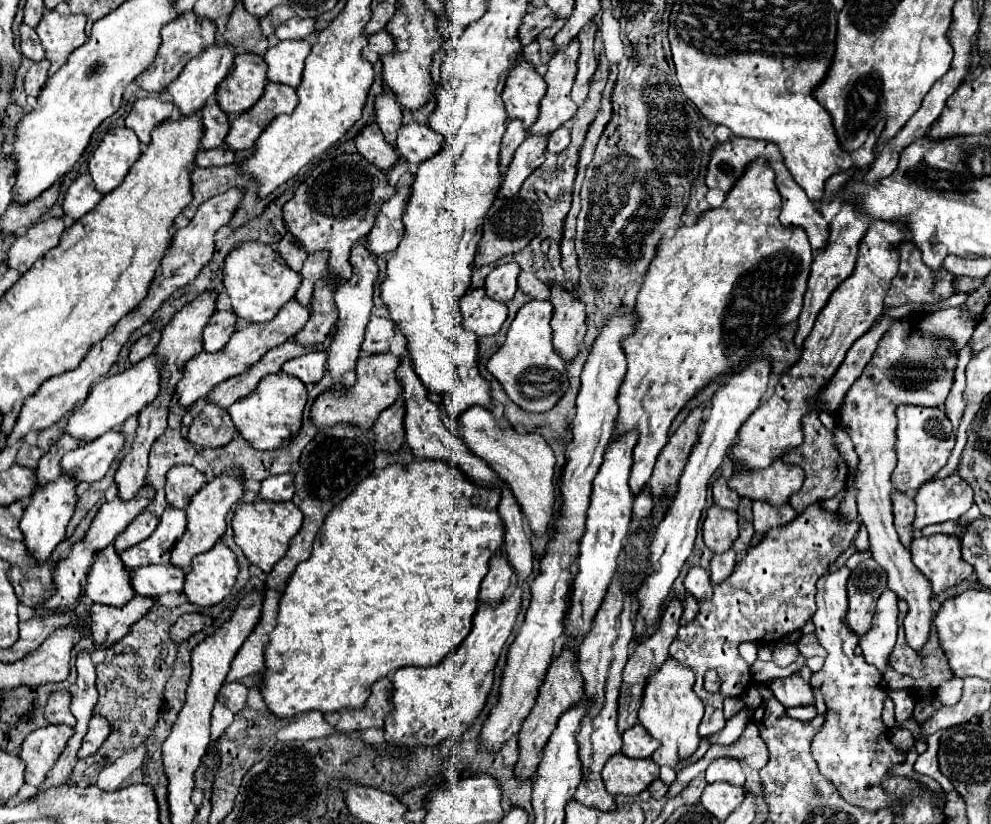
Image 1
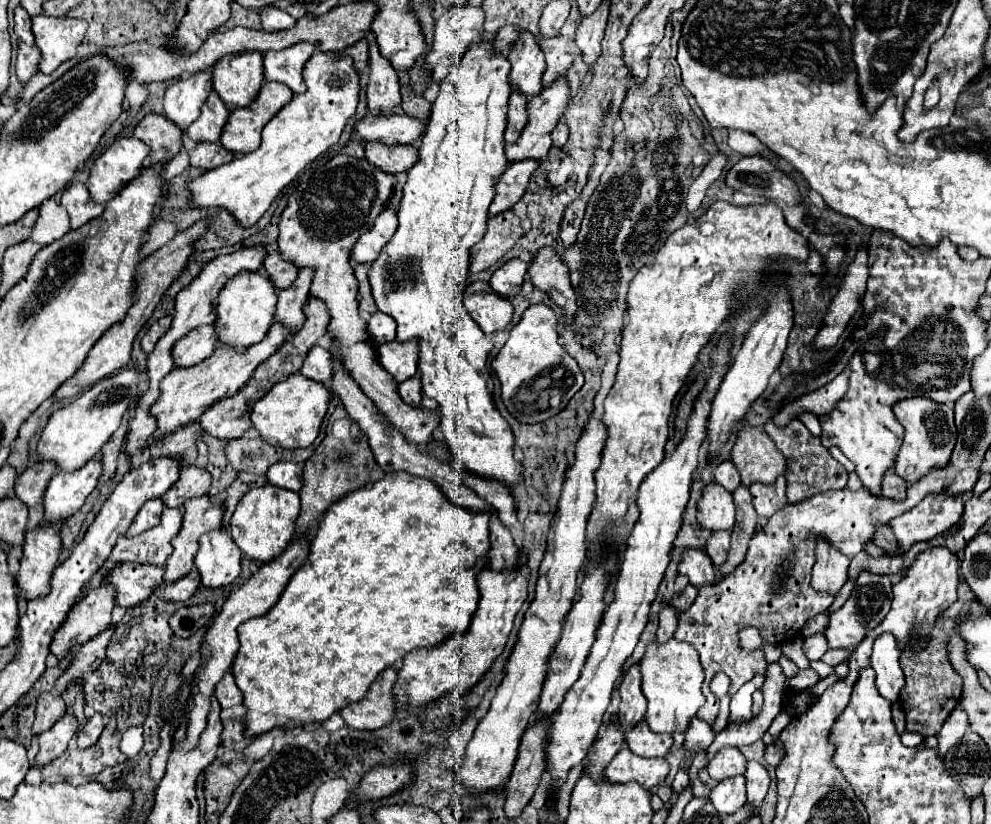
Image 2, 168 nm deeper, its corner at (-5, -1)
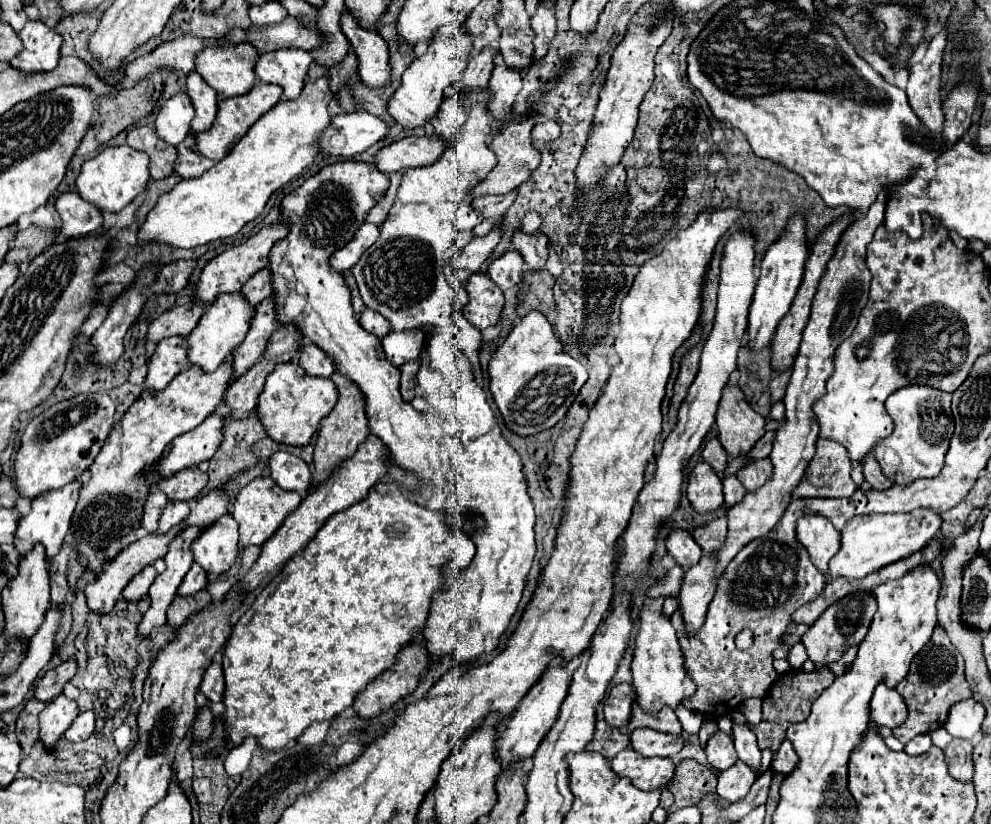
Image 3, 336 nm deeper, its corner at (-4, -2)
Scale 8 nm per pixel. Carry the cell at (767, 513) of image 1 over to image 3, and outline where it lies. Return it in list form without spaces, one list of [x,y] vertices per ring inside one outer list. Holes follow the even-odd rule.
[[[764,458],[764,460],[756,460],[756,462],[750,462],[748,466],[744,466],[736,478],[744,484],[746,490],[756,490],[760,488],[772,474],[772,464],[770,464],[770,458]]]

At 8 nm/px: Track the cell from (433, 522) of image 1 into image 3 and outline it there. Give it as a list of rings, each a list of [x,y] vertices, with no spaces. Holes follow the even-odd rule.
[[[378,482],[376,486],[372,486],[372,490],[368,492],[368,496],[364,500],[356,502],[354,506],[350,506],[344,512],[332,514],[328,518],[328,522],[324,522],[324,526],[316,532],[316,538],[308,546],[304,546],[304,550],[296,558],[292,558],[292,562],[288,562],[288,566],[284,566],[284,570],[280,570],[266,588],[262,588],[258,592],[252,606],[236,622],[232,636],[228,638],[228,642],[222,650],[222,668],[224,668],[224,680],[226,680],[224,698],[222,698],[222,702],[224,702],[222,722],[226,728],[226,740],[230,744],[240,744],[244,738],[254,736],[258,740],[260,748],[280,750],[290,740],[296,740],[312,722],[332,720],[344,708],[352,706],[356,694],[360,690],[364,690],[364,686],[368,682],[372,682],[378,674],[388,670],[396,662],[396,654],[404,646],[408,646],[410,642],[420,638],[420,634],[426,626],[428,612],[430,612],[432,594],[438,588],[442,588],[446,582],[444,576],[440,574],[440,566],[450,562],[454,552],[462,546],[466,546],[466,550],[470,548],[470,552],[474,550],[472,540],[468,536],[460,534],[458,530],[454,530],[452,526],[448,526],[448,522],[444,520],[444,516],[440,512],[422,508],[416,502],[408,500],[404,494],[400,494],[400,490],[396,488],[394,482]]]

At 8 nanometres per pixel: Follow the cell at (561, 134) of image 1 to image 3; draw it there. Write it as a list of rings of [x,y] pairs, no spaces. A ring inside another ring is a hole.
[[[540,120],[532,128],[532,140],[534,140],[534,144],[538,144],[538,142],[550,142],[550,140],[556,140],[558,136],[560,136],[560,126],[556,122],[552,122],[552,120]]]

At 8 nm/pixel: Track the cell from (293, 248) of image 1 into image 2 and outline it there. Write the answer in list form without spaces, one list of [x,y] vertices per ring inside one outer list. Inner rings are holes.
[[[277,249],[269,251],[269,255],[263,261],[263,267],[271,275],[277,289],[287,289],[289,285],[293,285],[293,281],[297,279],[297,273],[299,273],[297,265],[289,265],[289,261],[285,261]]]

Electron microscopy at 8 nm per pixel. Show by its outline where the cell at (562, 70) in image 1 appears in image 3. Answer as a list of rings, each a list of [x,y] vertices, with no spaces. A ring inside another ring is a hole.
[[[536,114],[530,116],[524,122],[506,124],[502,128],[502,134],[492,138],[490,150],[496,154],[498,162],[488,172],[488,178],[484,178],[484,182],[480,182],[480,186],[476,186],[476,190],[472,190],[474,198],[486,196],[486,194],[508,194],[510,190],[518,188],[520,182],[524,182],[532,174],[532,170],[536,170],[536,166],[540,164],[540,152],[532,146],[532,138],[530,138],[530,132],[532,132],[534,124],[536,124]]]

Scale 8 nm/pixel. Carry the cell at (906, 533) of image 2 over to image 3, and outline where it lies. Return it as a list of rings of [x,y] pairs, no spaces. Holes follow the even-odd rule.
[[[918,508],[912,514],[862,514],[862,516],[856,516],[852,520],[848,520],[848,526],[844,526],[844,530],[840,532],[840,550],[832,558],[826,576],[828,578],[842,576],[846,580],[858,580],[858,578],[868,576],[870,572],[880,570],[882,566],[888,566],[902,558],[908,558],[910,554],[918,552],[920,548],[924,548],[928,544],[928,540],[940,530],[940,524],[942,524],[940,516],[928,508]]]

